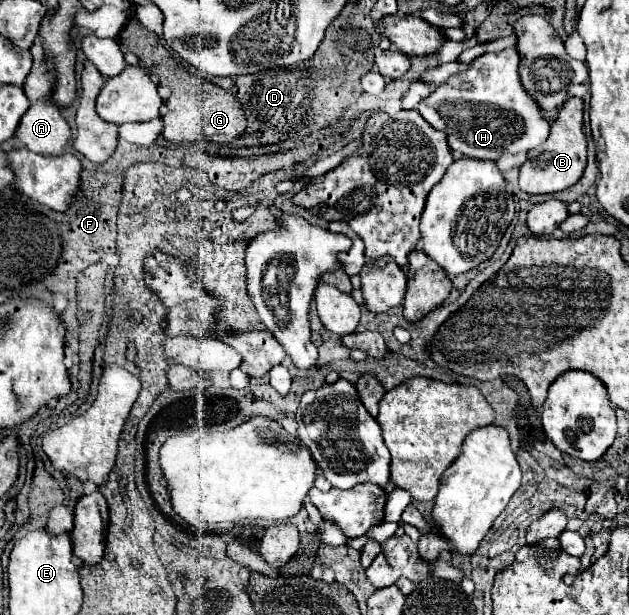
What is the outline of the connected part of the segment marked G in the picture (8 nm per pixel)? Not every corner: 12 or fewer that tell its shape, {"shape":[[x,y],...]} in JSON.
{"shape":[[137,19],[119,33],[159,85],[171,143],[245,133],[233,93],[189,73]]}

